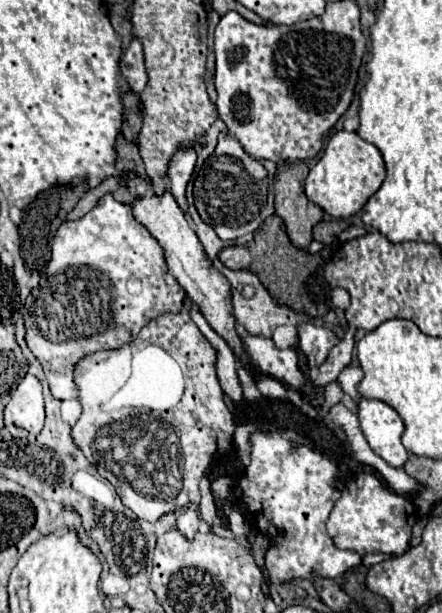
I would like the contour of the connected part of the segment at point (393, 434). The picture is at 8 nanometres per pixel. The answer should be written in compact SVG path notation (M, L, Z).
M362 397L358 405L358 419L372 451L384 457L388 465L402 467L408 459L408 453L400 441L404 433L404 421L400 415L384 401Z

